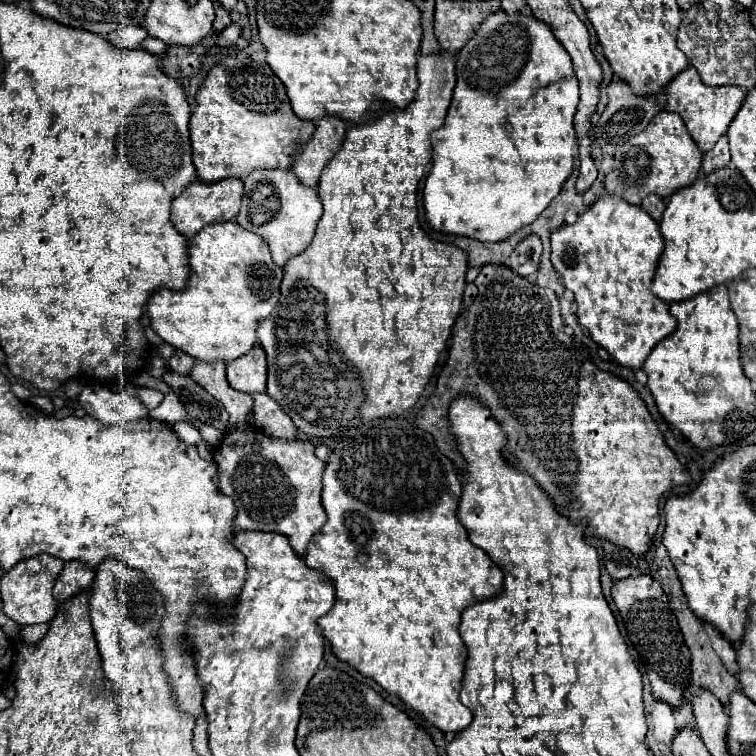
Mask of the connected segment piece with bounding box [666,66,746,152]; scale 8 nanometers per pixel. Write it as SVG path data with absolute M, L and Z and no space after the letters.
M688 66L686 70L682 70L668 86L666 86L666 96L668 96L668 102L666 102L666 110L668 112L676 112L682 116L692 140L698 144L698 148L702 152L708 152L722 134L726 134L730 122L734 120L736 112L740 110L742 102L744 102L744 96L746 92L738 86L720 86L720 88L710 88L706 86L698 72Z

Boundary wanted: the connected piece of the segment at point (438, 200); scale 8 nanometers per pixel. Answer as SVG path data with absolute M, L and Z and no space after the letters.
M496 12L486 18L486 22L478 28L474 38L460 50L456 60L456 88L454 98L448 108L448 116L442 128L432 132L432 170L424 182L424 208L426 208L426 220L428 224L442 232L442 234L454 234L454 236L468 236L482 242L502 242L508 236L512 236L516 230L520 230L526 224L532 224L538 214L556 198L562 184L570 176L574 168L574 146L576 146L576 134L572 126L572 118L576 114L578 106L578 80L570 62L570 56L566 50L562 50L562 44L552 36L552 30L538 22L536 18L524 16L524 14L506 14Z

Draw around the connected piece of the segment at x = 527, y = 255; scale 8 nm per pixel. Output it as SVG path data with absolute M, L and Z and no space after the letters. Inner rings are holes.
M538 236L524 238L510 256L510 268L520 276L530 276L538 270L542 254L542 242Z

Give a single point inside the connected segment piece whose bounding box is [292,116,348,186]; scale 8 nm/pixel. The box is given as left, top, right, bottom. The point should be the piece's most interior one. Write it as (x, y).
(329, 135)

